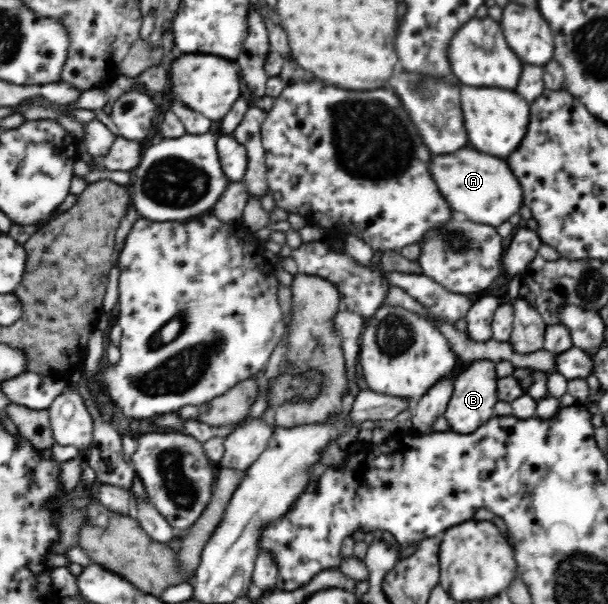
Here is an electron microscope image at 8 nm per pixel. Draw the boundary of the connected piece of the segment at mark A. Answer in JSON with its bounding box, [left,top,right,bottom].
[431,149,525,229]

